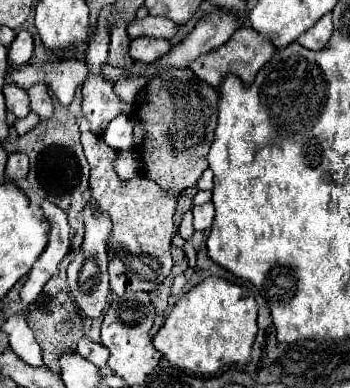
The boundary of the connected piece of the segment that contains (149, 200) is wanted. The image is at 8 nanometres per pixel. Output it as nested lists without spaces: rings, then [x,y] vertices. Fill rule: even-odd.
[[[93,132],[81,134],[81,144],[91,166],[91,196],[101,212],[107,212],[113,222],[111,240],[107,244],[109,252],[109,282],[111,290],[117,296],[123,296],[127,290],[153,292],[159,284],[171,274],[173,258],[171,258],[171,238],[175,234],[173,212],[175,198],[165,194],[153,180],[139,174],[131,182],[121,182],[117,172],[113,170],[115,150],[109,148],[103,138]]]

